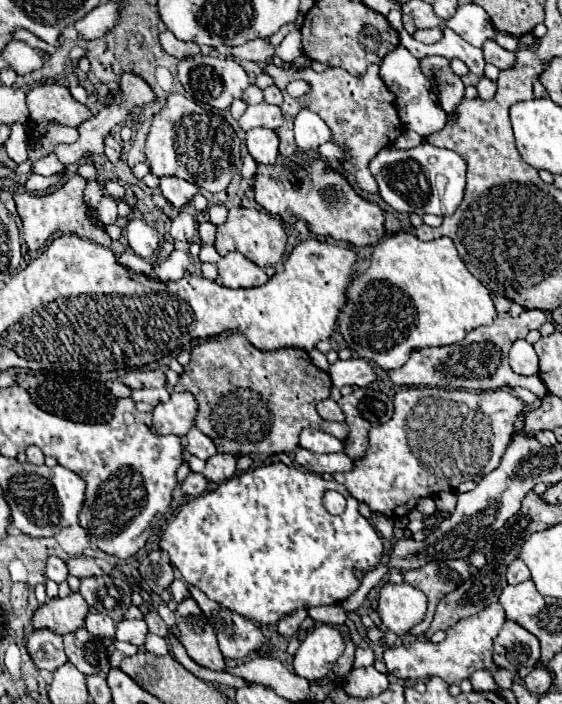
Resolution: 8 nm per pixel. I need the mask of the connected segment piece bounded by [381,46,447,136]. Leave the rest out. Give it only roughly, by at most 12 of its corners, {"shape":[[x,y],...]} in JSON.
{"shape":[[397,46],[381,78],[397,96],[401,122],[429,136],[447,116],[419,60]]}

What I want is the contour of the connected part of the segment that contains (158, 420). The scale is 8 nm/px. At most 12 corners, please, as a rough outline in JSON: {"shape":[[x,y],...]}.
{"shape":[[173,392],[155,406],[153,428],[159,434],[185,436],[195,422],[197,400]]}

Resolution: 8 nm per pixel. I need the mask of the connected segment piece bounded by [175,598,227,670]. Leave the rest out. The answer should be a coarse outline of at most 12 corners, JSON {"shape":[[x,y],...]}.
{"shape":[[193,598],[177,610],[181,644],[209,670],[225,670],[215,630]]}

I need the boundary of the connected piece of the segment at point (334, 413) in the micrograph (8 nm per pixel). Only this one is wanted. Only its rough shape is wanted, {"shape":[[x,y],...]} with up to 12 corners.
{"shape":[[331,398],[319,402],[317,412],[325,420],[343,422],[339,404]]}

